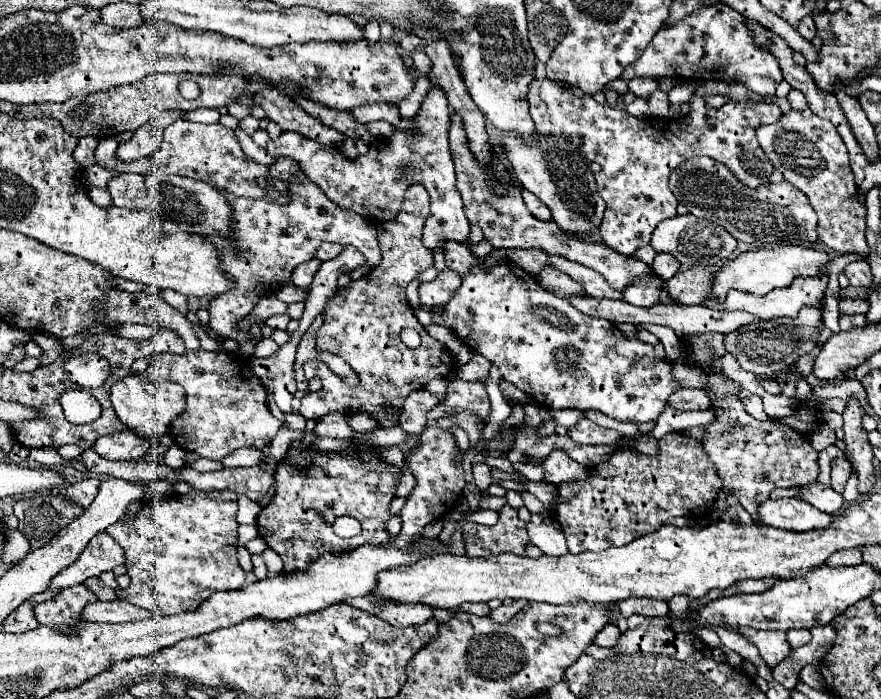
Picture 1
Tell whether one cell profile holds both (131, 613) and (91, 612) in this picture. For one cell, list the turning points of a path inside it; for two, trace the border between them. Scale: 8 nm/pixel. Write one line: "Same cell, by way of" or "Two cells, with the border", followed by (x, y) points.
Same cell, by way of (97, 613)

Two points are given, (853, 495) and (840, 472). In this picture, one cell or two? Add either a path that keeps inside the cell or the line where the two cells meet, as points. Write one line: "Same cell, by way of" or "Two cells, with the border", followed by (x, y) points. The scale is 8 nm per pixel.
Two cells, with the border (842, 494), (852, 473), (852, 465)

